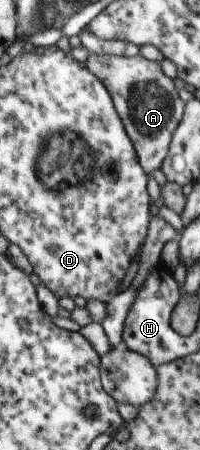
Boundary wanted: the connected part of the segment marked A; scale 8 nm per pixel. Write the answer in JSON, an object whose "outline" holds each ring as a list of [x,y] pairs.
{"outline":[[[89,53],[84,65],[102,81],[112,96],[114,109],[124,123],[141,168],[146,173],[157,170],[166,157],[168,141],[184,109],[184,103],[180,101],[172,81],[160,71],[160,63],[150,63],[139,53],[127,58],[111,56],[109,53]]]}

